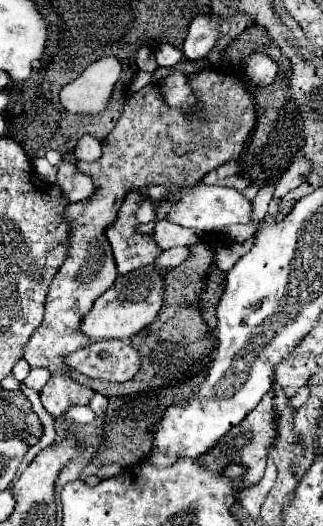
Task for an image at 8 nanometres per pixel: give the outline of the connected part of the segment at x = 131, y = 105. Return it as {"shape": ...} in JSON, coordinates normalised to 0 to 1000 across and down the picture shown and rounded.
{"shape":[[[619,135],[588,158],[632,200],[638,226],[594,234],[576,230],[551,207],[526,207],[502,196],[477,165],[446,165],[446,173],[415,177],[390,192],[359,241],[316,268],[310,302],[235,310],[260,333],[285,337],[291,371],[204,397],[204,416],[223,428],[217,481],[155,538],[136,610],[74,660],[74,683],[93,698],[142,698],[161,709],[124,743],[130,770],[161,793],[198,789],[229,770],[272,770],[297,751],[291,740],[254,736],[204,709],[217,705],[204,679],[285,652],[248,629],[248,614],[285,587],[291,572],[328,557],[365,527],[322,432],[359,416],[384,371],[421,356],[545,356],[619,348],[638,329],[743,295],[749,276],[780,245],[780,230],[793,230],[786,184],[743,150],[675,135]]]}

